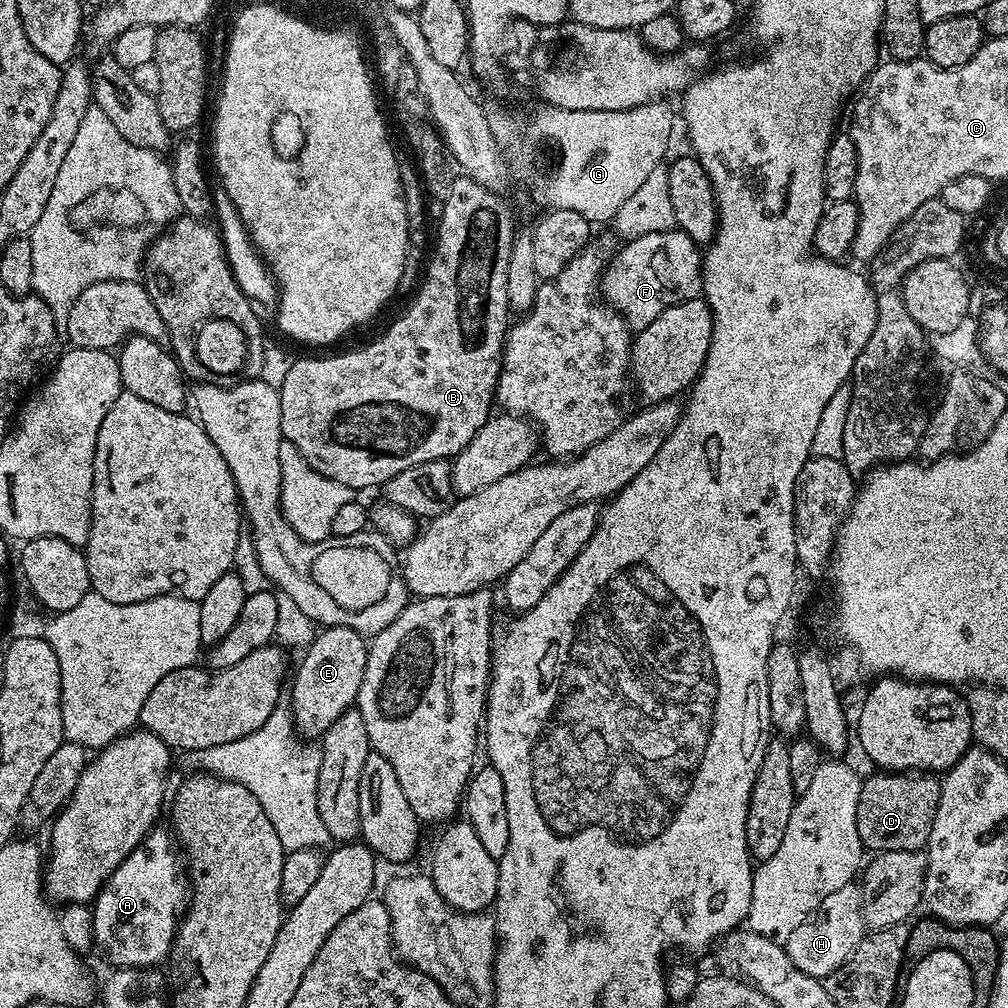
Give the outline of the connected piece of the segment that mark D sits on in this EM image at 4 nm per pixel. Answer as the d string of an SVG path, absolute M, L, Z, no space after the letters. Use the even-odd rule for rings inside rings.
M899 772L875 773L863 781L858 794L858 838L869 853L918 852L927 845L930 830L934 826L934 814L938 810L941 781L932 774L901 774Z

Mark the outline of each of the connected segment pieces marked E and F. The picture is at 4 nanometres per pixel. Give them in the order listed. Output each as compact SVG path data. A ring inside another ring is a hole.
M346 626L325 627L315 633L315 639L306 648L305 656L296 668L296 677L290 680L292 722L301 737L323 737L337 718L355 705L362 678L366 674L368 650L365 637Z
M679 230L642 234L642 238L627 241L609 260L608 267L600 274L598 292L603 303L613 312L619 312L633 333L640 332L662 310L670 310L678 302L701 295L701 249Z

